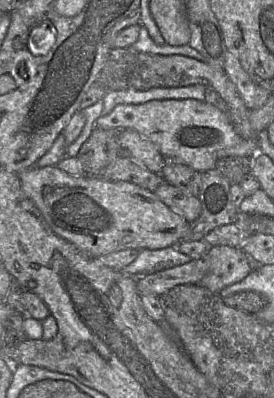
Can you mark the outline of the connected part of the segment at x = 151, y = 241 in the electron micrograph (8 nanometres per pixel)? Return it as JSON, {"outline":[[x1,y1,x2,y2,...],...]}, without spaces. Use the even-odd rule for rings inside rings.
{"outline":[[31,167,17,173,22,190,36,205,51,230,93,257,125,249,156,250,177,246,189,223,175,210,147,189,127,181,110,181,102,177,75,176,57,167]]}

